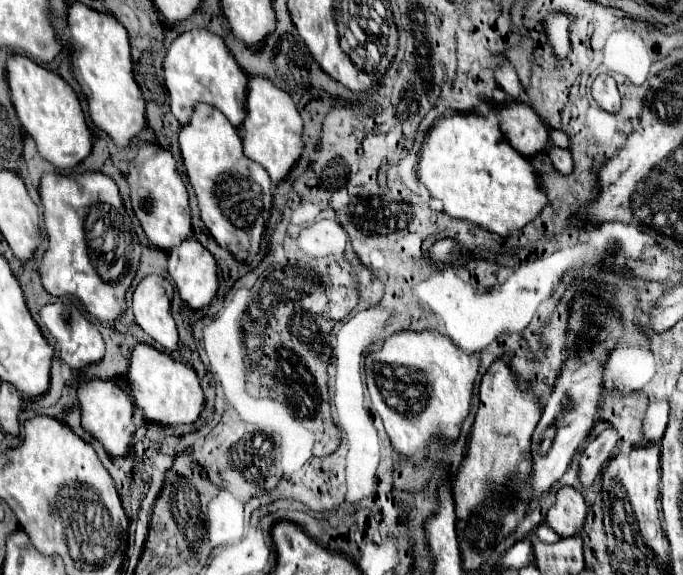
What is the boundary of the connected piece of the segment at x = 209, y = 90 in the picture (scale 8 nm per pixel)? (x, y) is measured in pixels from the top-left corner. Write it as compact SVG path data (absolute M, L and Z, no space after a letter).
M193 29L179 35L163 61L165 85L169 91L171 113L181 125L189 123L191 113L197 103L207 103L217 107L233 127L241 127L245 121L245 101L247 101L247 73L235 63L235 57L227 51L223 39L207 29Z

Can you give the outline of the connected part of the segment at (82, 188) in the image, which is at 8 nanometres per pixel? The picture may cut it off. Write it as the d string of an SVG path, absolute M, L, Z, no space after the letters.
M99 171L77 179L45 173L39 193L49 237L49 249L39 267L45 291L55 297L69 293L77 297L99 323L113 325L127 309L125 293L135 279L141 259L141 245L133 225L127 225L131 217L123 207L117 183Z

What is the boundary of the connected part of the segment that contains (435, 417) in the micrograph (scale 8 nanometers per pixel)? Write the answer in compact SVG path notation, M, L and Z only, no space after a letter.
M435 329L395 333L385 341L383 349L367 355L365 373L367 373L371 403L383 419L385 431L391 439L395 453L399 453L413 465L419 465L429 457L429 445L433 441L443 441L443 443L457 441L461 425L469 415L473 383L475 383L479 365L481 365L481 359L477 353L465 353L463 349L453 345L451 339L447 339Z

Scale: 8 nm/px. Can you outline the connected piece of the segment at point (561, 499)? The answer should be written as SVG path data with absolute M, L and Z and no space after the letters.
M563 485L557 491L555 505L547 511L545 523L553 527L559 533L559 537L571 537L571 535L579 535L585 521L585 513L587 507L583 495L577 489Z

